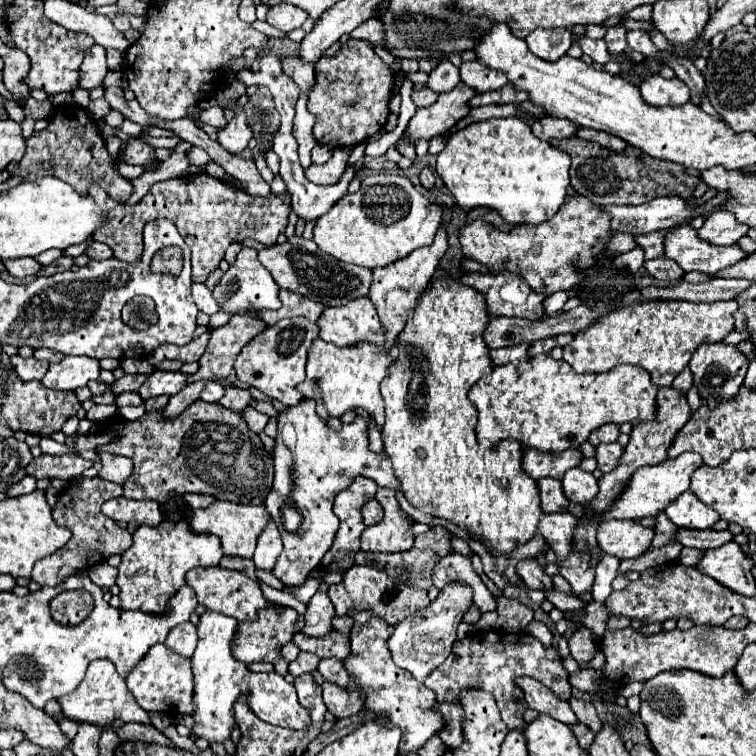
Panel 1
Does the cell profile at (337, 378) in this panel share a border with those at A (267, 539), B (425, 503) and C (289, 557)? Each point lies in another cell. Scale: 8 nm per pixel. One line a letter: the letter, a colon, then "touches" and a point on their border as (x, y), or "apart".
A: apart
B: touches (381, 394)
C: touches (316, 410)

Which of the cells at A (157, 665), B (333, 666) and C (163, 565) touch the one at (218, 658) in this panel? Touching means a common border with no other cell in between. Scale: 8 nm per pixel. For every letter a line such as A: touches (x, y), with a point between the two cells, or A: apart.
A: touches (193, 686)
B: apart
C: apart

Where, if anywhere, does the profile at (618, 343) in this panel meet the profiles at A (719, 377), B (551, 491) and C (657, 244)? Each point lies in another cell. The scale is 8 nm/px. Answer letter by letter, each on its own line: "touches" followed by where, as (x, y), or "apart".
A: touches (700, 345)
B: apart
C: apart

